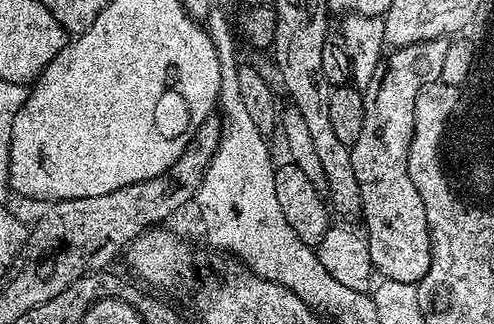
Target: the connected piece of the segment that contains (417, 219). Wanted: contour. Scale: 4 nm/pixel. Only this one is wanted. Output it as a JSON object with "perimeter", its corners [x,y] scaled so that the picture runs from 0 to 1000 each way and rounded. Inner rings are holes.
{"perimeter":[[[883,117],[870,130],[842,130],[838,142],[802,145],[777,182],[775,213],[747,265],[737,269],[739,355],[735,358],[735,407],[727,407],[727,432],[711,457],[711,500],[719,519],[719,549],[727,556],[731,636],[739,698],[747,707],[743,744],[755,830],[773,861],[806,867],[818,877],[842,877],[864,852],[864,827],[872,827],[872,728],[868,682],[856,636],[856,617],[840,580],[828,540],[828,460],[840,395],[840,321],[848,284],[874,253],[891,253],[897,198],[909,130],[899,117]]]}

